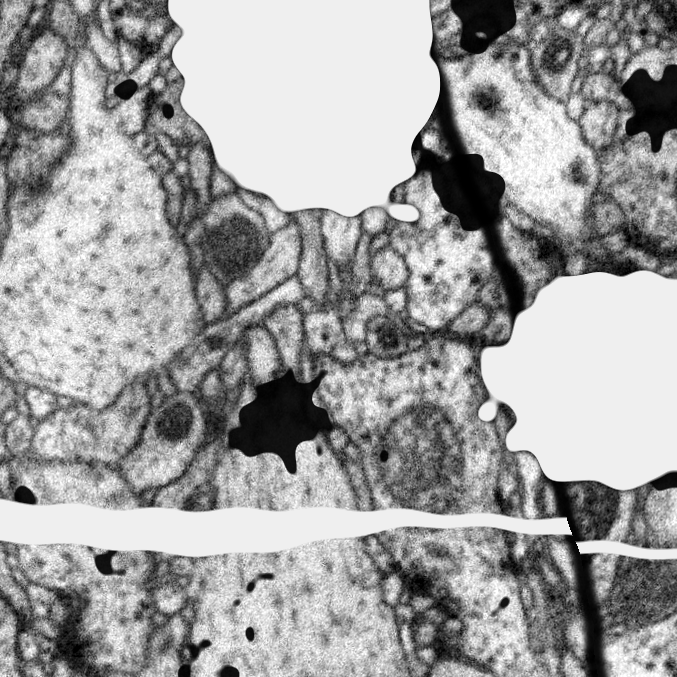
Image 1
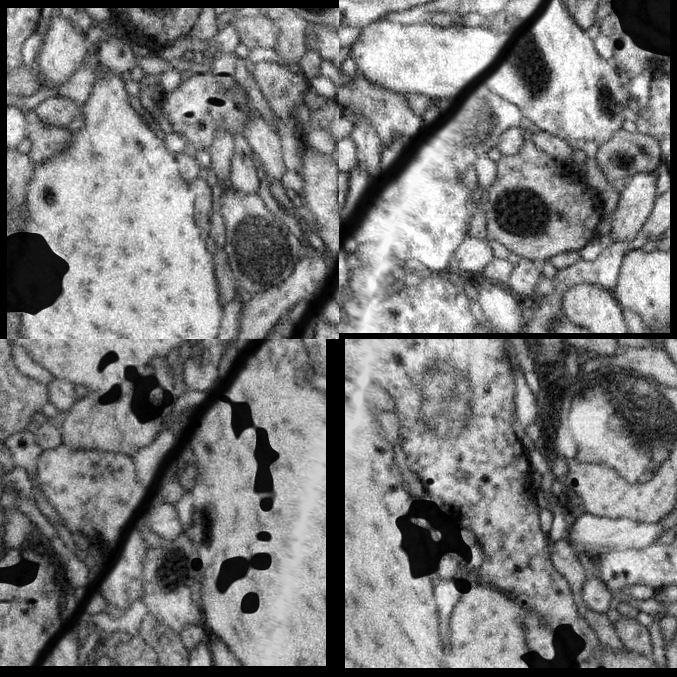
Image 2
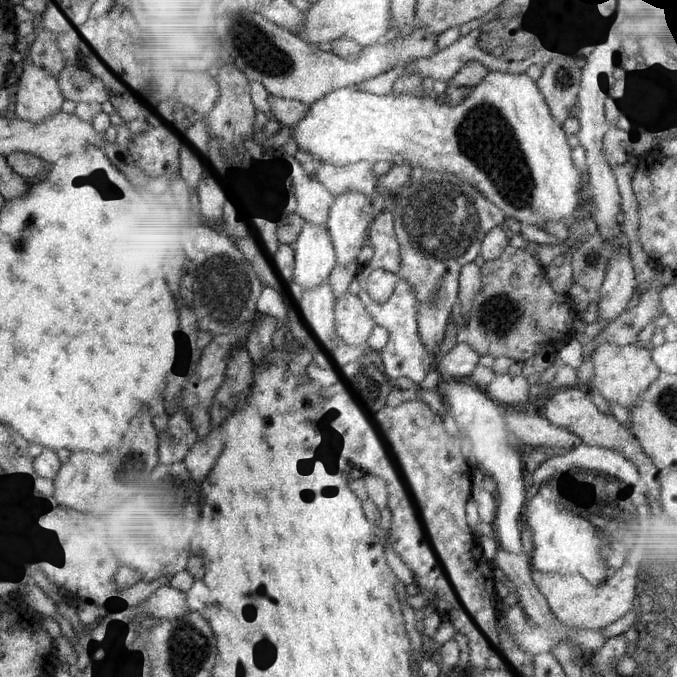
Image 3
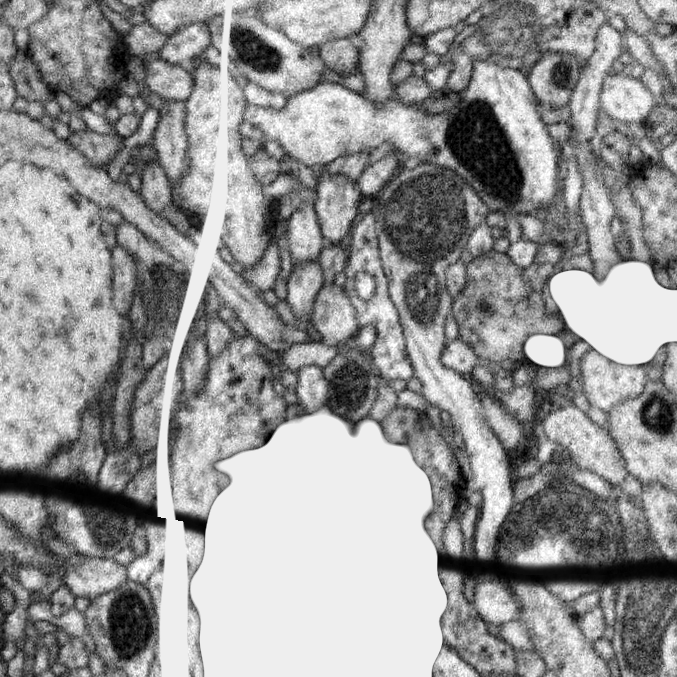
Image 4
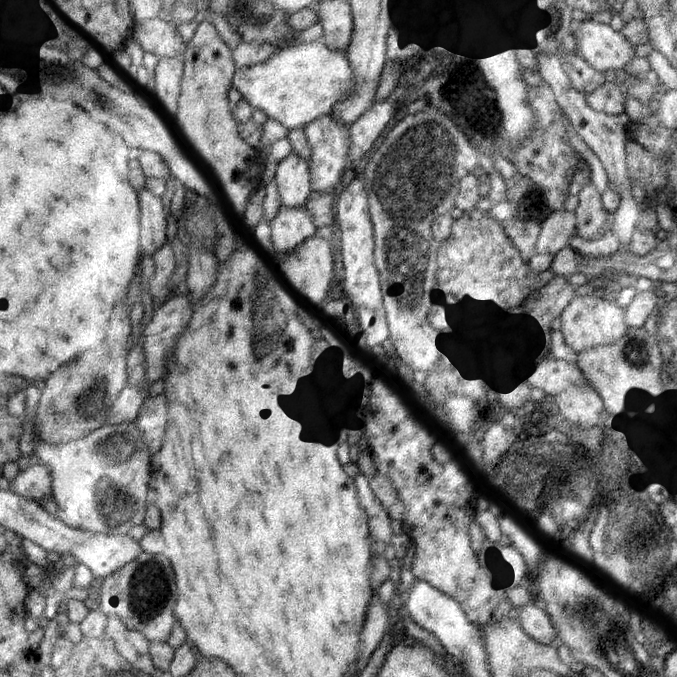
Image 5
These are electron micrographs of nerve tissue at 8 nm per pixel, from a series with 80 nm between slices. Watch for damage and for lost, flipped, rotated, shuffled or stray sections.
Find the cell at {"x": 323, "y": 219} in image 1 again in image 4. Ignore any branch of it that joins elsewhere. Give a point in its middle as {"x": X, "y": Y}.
{"x": 307, "y": 240}

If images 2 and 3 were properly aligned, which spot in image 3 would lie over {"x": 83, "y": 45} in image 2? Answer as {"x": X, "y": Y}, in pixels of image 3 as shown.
{"x": 55, "y": 100}

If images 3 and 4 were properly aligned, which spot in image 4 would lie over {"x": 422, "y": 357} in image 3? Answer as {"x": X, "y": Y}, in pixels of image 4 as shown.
{"x": 415, "y": 356}

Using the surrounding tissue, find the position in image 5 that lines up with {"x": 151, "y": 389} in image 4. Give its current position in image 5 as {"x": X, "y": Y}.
{"x": 174, "y": 316}

